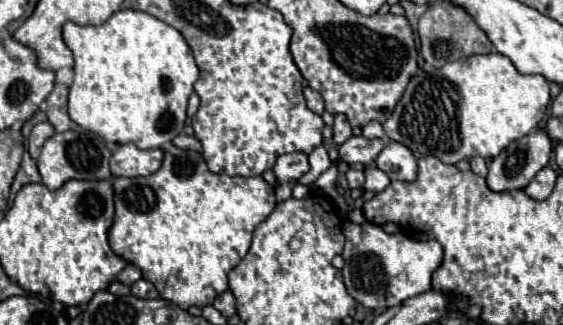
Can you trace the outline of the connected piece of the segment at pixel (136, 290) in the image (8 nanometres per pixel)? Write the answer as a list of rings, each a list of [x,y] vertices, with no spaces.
[[[146,279],[136,281],[136,283],[132,285],[132,293],[134,293],[136,297],[140,297],[140,299],[156,299],[156,297],[158,297],[156,287],[154,287],[152,283],[148,283]]]

